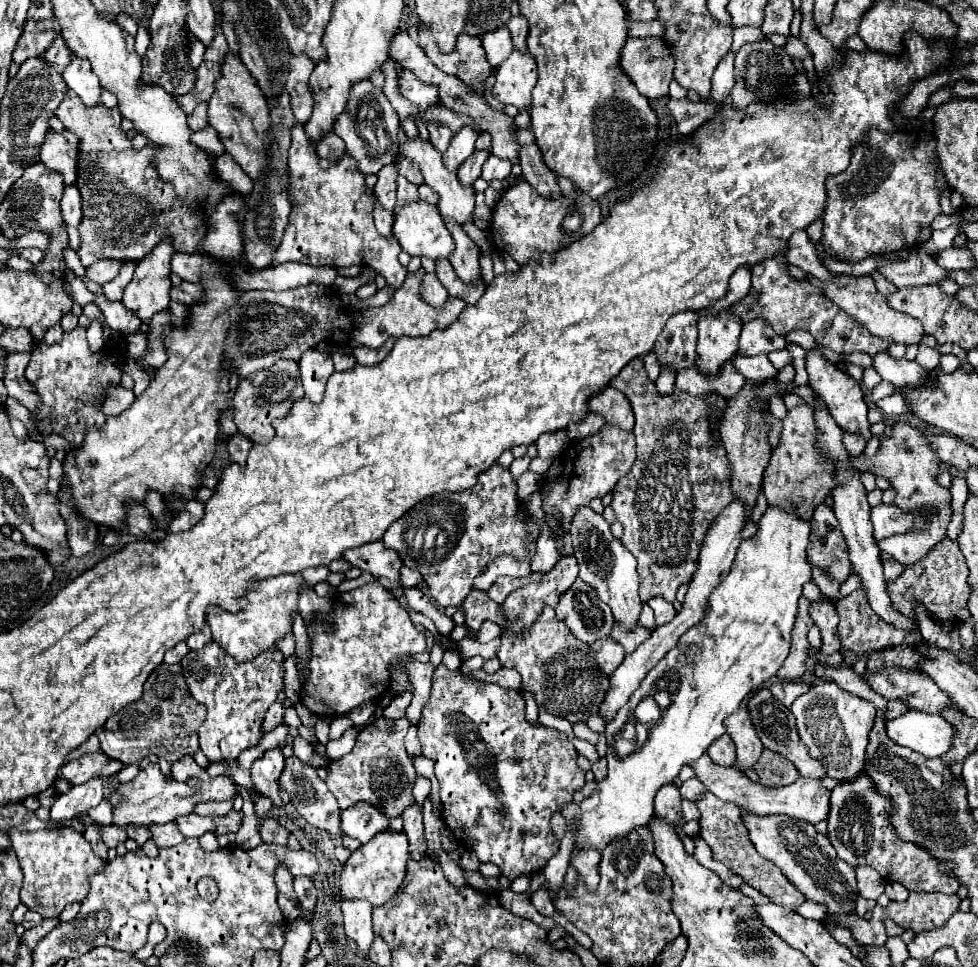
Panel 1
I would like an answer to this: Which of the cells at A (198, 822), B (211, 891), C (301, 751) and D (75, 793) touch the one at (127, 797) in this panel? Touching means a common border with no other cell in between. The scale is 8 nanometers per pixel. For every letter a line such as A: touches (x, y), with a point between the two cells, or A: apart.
A: touches (182, 815)
B: apart
C: apart
D: touches (102, 787)

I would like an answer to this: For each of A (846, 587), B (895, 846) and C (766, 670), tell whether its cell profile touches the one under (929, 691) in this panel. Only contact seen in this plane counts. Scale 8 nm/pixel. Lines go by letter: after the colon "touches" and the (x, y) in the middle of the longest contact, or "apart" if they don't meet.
A: apart
B: apart
C: apart

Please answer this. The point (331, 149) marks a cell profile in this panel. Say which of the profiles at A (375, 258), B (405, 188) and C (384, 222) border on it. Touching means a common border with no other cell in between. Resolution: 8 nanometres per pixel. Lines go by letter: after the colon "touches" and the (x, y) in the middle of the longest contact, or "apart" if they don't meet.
A: touches (316, 152)
B: apart
C: apart

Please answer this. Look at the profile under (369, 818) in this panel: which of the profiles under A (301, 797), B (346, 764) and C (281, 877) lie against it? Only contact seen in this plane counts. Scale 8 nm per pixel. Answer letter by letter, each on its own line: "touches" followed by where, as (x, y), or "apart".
A: touches (341, 823)
B: touches (370, 805)
C: apart

